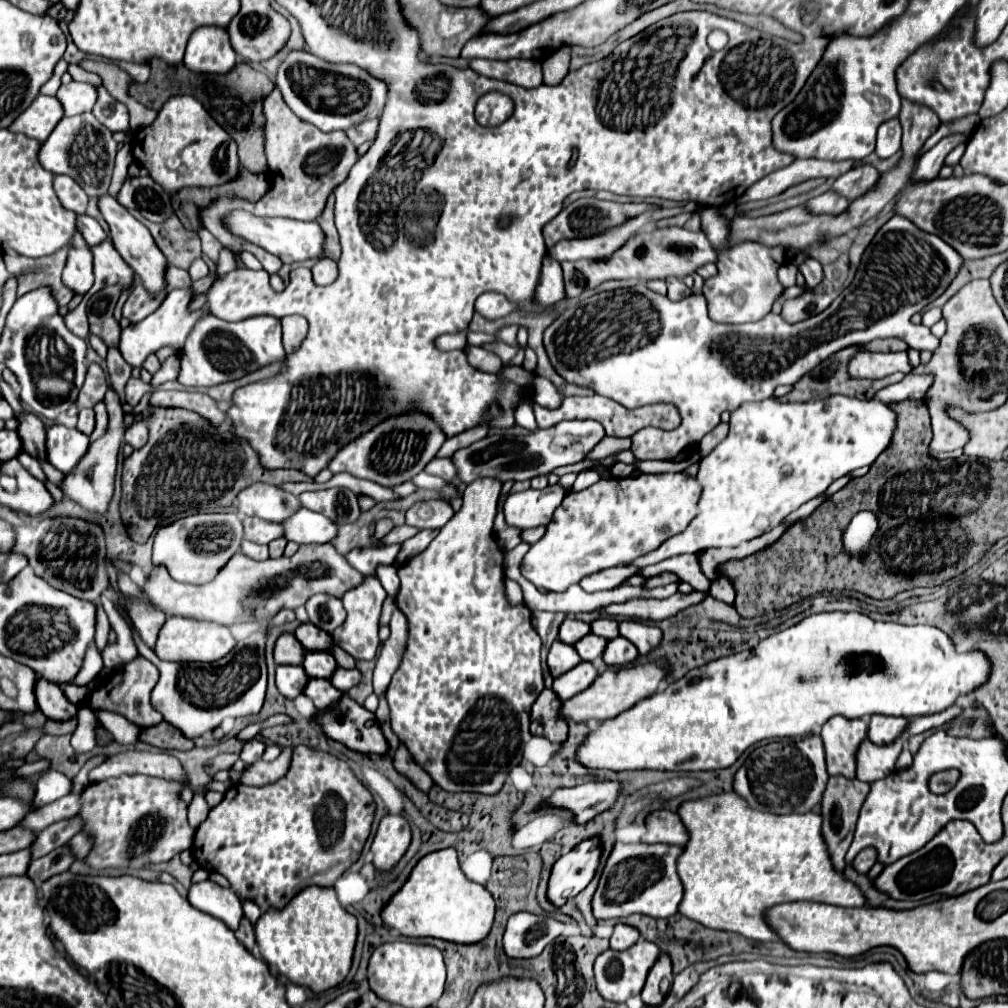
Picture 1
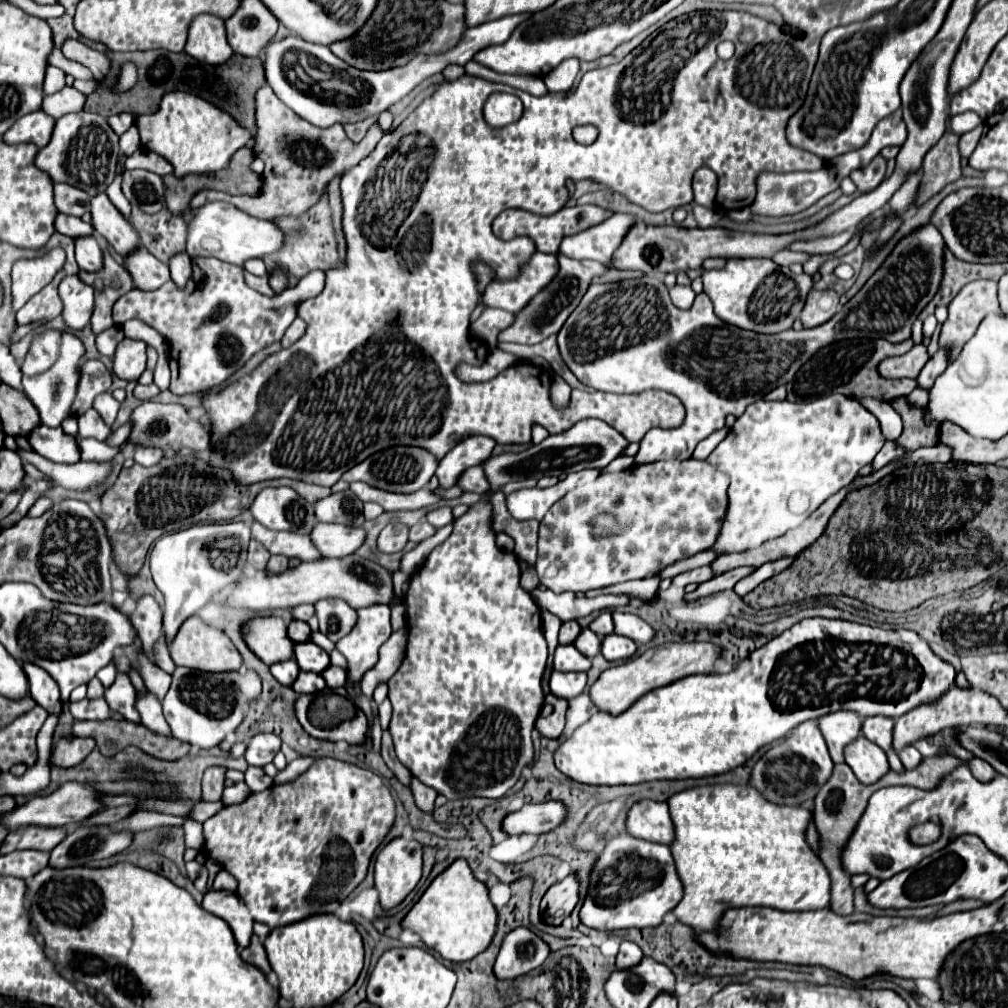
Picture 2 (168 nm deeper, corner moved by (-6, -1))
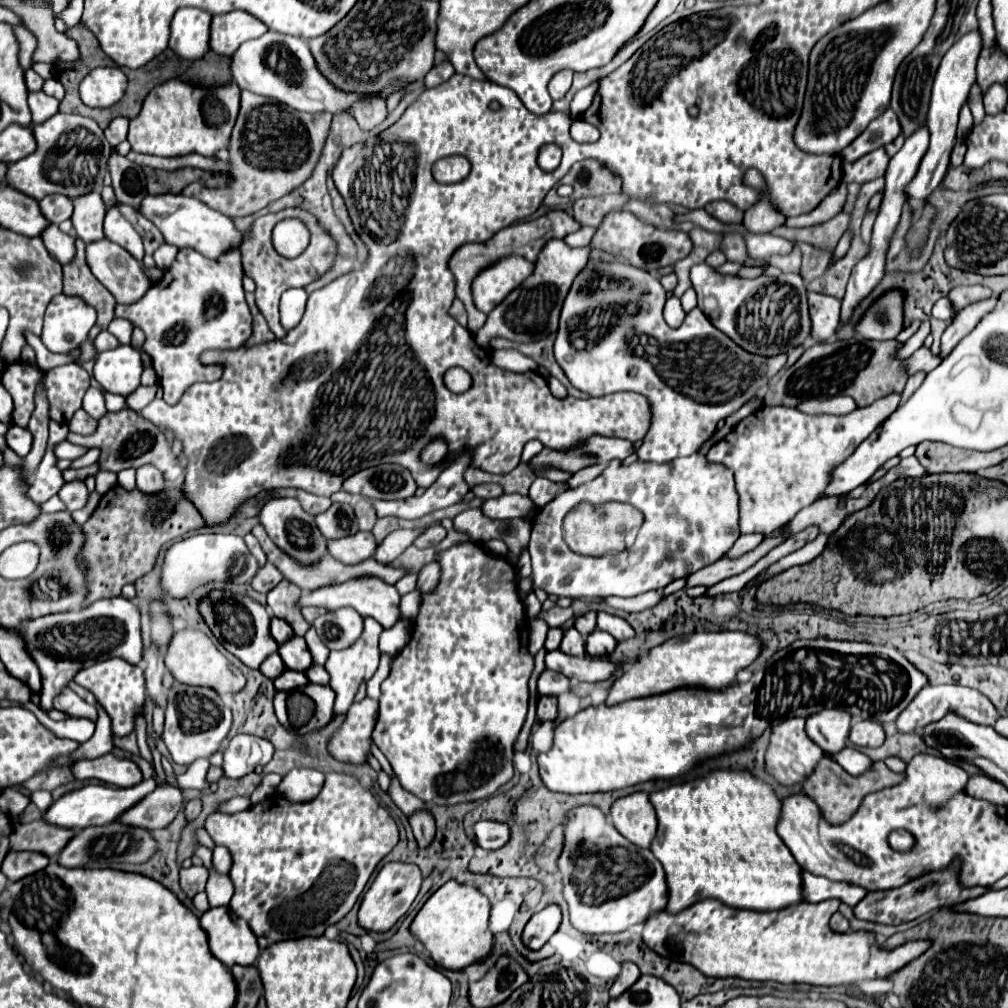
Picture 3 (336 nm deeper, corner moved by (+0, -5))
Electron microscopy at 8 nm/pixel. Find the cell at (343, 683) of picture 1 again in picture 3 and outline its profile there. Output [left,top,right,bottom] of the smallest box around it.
[306,665,330,685]

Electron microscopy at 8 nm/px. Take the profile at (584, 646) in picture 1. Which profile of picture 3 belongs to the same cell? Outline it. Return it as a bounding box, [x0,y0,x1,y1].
[560,627,586,655]

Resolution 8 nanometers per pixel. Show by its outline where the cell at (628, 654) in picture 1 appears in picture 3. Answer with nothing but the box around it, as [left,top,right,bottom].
[586,631,616,657]

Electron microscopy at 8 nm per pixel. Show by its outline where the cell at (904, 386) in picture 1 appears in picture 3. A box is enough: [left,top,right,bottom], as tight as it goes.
[940,297,998,359]

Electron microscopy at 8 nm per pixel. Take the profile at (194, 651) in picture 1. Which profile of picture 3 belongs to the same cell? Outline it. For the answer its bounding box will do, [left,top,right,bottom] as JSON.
[166,629,246,695]

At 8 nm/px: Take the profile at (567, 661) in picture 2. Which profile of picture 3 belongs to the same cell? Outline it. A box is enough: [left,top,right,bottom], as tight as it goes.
[546,649,616,681]

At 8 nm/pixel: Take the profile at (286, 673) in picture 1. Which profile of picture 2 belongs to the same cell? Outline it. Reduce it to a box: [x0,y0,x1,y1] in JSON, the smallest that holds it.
[270,659,300,687]

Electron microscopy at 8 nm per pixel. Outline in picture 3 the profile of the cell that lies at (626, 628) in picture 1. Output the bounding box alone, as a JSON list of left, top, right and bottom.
[598,613,636,641]

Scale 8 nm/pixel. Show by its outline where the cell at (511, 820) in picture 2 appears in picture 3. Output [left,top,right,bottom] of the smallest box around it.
[474,821,510,849]

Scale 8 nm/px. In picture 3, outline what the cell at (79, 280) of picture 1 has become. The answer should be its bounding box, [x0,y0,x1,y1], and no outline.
[42,295,96,361]

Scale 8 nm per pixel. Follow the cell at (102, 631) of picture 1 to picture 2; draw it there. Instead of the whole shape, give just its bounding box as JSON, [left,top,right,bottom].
[96,663,116,689]

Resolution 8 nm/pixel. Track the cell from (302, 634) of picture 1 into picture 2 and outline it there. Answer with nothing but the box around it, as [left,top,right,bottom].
[288,619,310,643]

